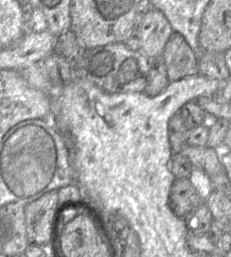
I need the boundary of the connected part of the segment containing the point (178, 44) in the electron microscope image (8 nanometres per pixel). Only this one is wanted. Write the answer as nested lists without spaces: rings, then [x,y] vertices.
[[[172,32],[162,55],[170,82],[199,74],[197,53],[180,33]]]

